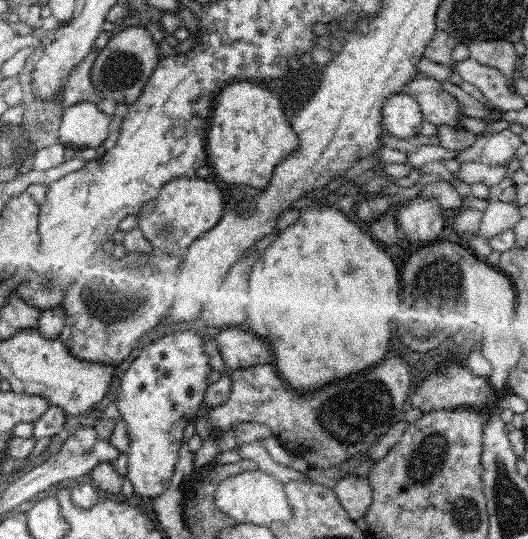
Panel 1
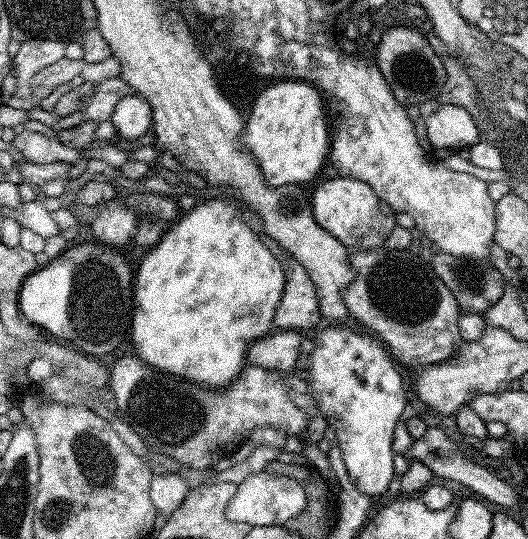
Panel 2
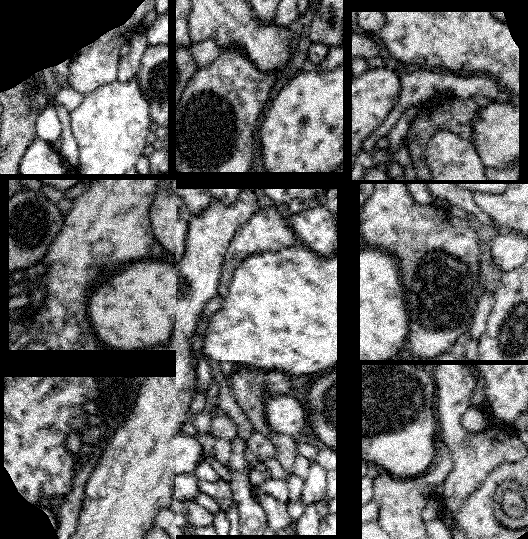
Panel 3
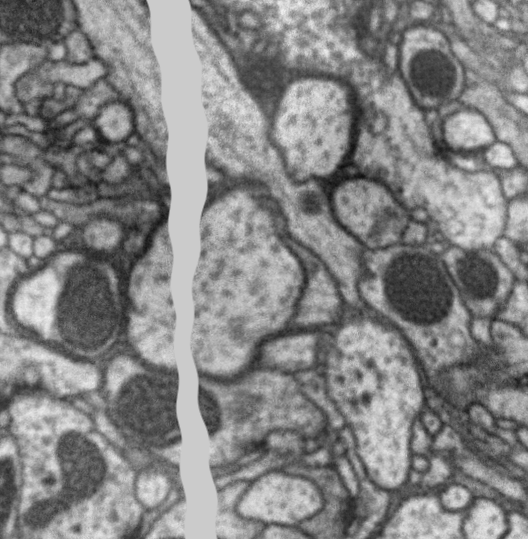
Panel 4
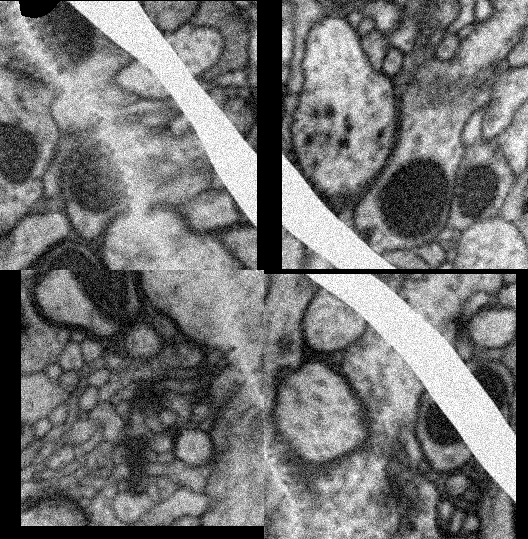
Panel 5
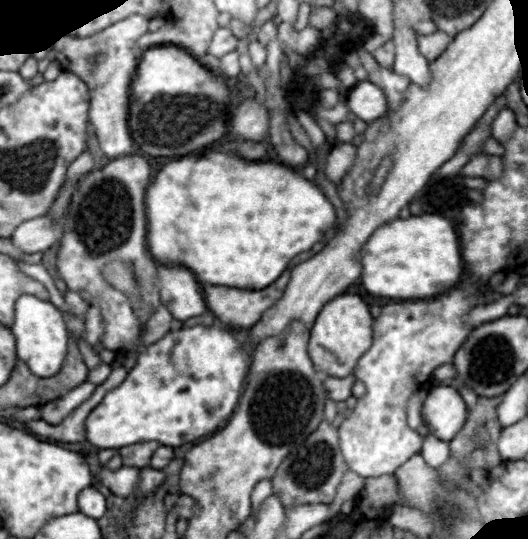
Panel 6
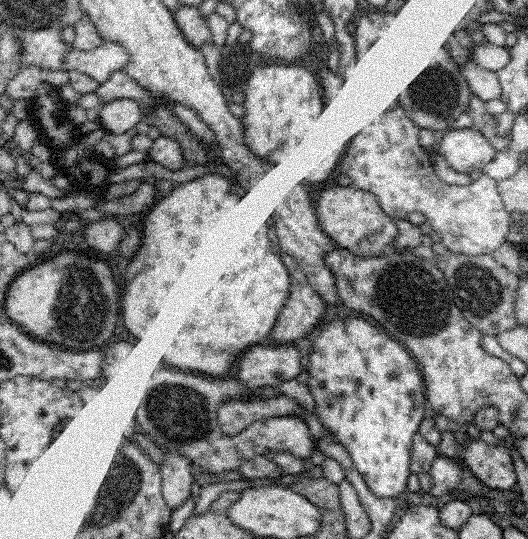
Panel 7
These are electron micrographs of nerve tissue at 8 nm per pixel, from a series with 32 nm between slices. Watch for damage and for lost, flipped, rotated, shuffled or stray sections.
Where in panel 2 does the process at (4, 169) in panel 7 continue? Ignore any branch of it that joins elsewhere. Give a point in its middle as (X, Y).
(40, 175)

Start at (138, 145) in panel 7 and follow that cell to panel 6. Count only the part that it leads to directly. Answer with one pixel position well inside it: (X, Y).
(344, 131)

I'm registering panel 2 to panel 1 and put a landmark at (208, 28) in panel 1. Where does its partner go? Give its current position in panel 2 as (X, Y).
(326, 27)

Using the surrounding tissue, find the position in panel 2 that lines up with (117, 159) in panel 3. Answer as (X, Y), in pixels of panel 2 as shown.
(423, 200)

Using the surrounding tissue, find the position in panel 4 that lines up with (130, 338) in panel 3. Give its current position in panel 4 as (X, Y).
(289, 104)

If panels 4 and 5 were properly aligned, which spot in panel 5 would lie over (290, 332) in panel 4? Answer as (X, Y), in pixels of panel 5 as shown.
(219, 230)

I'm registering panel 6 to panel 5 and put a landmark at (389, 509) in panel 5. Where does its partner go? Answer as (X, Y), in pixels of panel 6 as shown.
(527, 253)

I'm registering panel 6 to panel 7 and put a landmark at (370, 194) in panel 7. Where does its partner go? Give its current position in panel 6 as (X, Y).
(369, 341)

